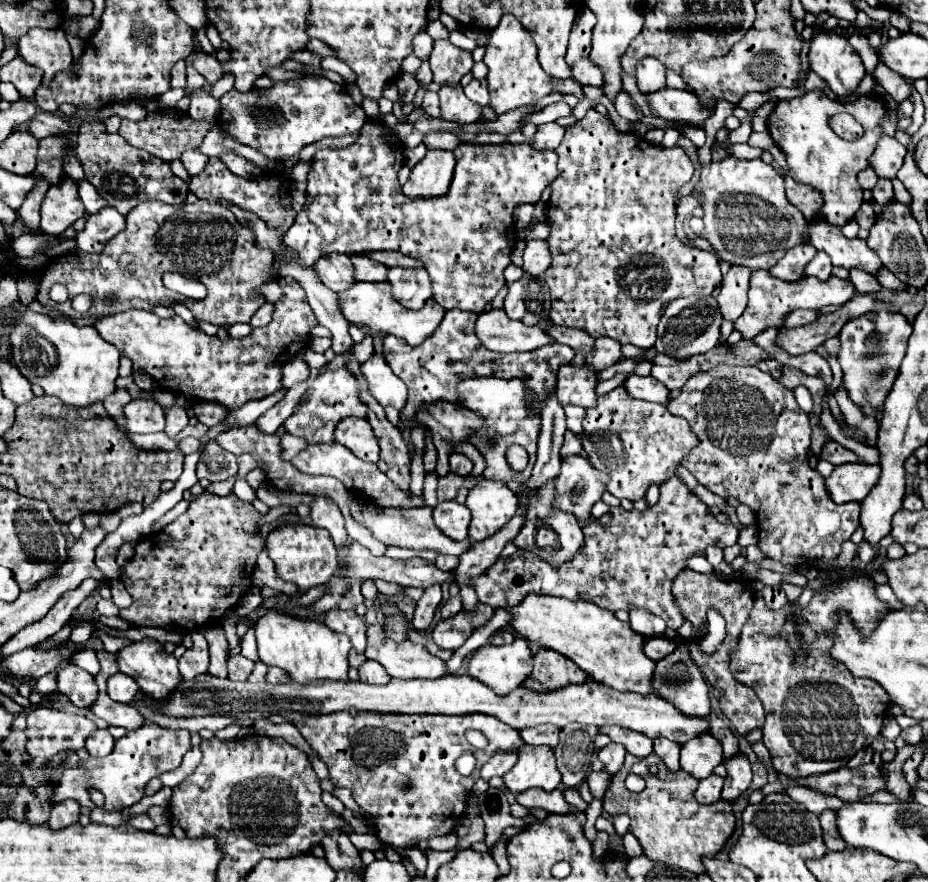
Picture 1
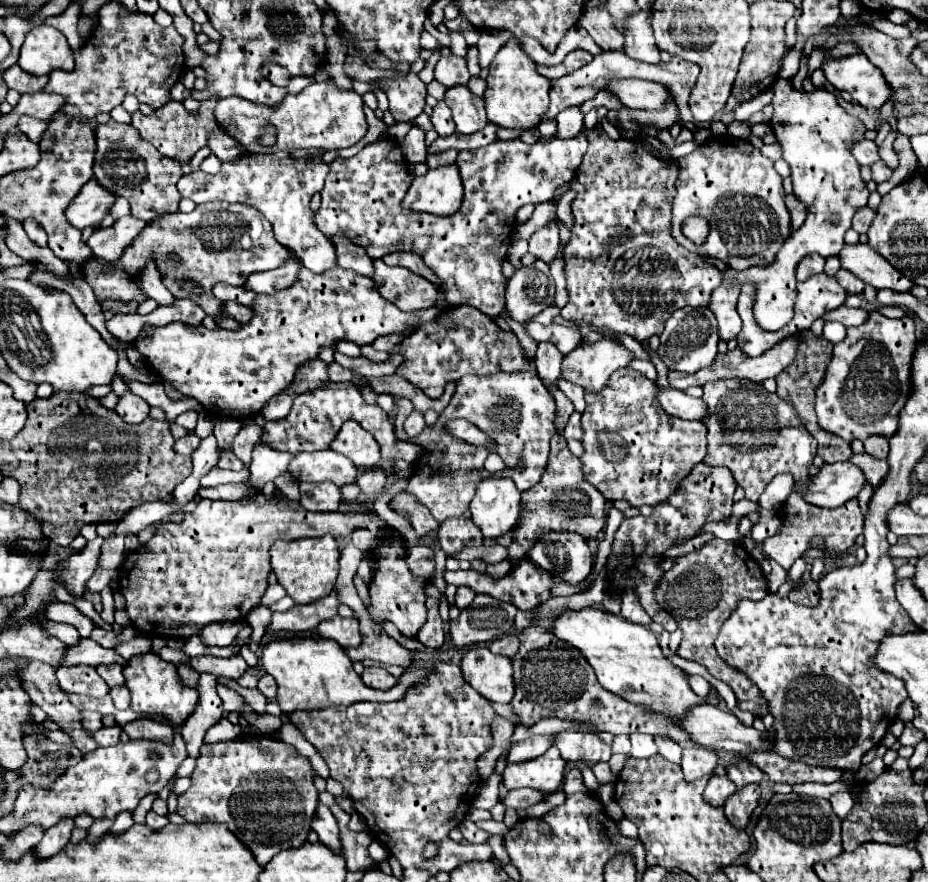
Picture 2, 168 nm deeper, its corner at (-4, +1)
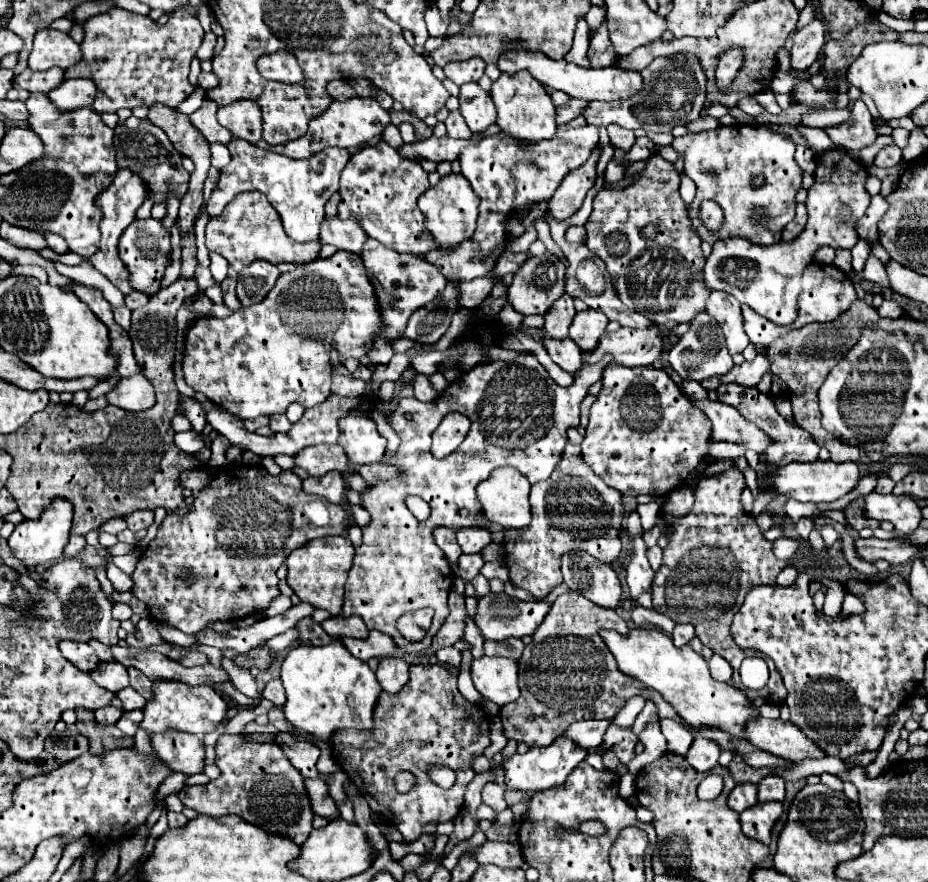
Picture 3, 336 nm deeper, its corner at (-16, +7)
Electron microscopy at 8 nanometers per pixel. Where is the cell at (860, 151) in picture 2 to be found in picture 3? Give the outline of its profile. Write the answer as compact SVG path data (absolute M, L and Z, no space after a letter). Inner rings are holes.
M856 100L852 118L840 126L826 128L826 134L832 138L836 148L844 150L862 150L876 140L876 128L872 124L872 114L862 100Z

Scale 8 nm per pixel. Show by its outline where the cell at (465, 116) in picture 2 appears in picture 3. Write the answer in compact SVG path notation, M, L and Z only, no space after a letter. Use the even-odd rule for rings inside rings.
M468 82L468 84L460 86L460 112L472 132L482 132L490 124L496 122L496 106L492 104L492 96L486 90L482 90L480 84L476 84L476 82Z

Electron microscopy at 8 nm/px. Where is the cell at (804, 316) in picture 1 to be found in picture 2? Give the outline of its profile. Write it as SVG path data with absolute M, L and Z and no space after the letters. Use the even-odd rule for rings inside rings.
M840 306L838 310L832 310L830 314L826 314L826 316L822 316L822 320L836 320L836 322L840 322L840 324L844 324L844 326L860 326L860 324L864 324L866 320L868 320L868 310L864 310L864 308L848 308L848 306Z

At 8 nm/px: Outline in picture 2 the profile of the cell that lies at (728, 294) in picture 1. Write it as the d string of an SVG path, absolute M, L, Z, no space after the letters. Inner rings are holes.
M724 282L712 292L712 298L708 304L708 308L712 310L712 314L718 320L718 334L720 334L720 340L724 340L724 342L736 338L742 328L740 316L736 312L738 294L740 294L738 288L728 288L728 284Z

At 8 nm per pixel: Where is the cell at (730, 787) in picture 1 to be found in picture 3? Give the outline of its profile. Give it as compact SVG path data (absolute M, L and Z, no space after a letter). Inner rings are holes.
M758 802L740 812L742 832L764 844L770 844L770 832L780 814L782 814L780 802Z

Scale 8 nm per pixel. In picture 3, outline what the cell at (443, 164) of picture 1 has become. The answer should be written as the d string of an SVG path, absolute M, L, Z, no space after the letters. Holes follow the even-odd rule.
M454 172L442 176L436 186L430 186L418 198L418 208L426 216L428 230L432 232L432 236L436 236L438 248L452 248L462 240L468 240L468 236L472 236L476 228L478 204L480 204L480 198L476 196L468 180L462 174L454 174Z

